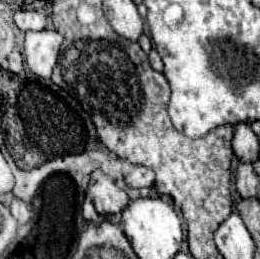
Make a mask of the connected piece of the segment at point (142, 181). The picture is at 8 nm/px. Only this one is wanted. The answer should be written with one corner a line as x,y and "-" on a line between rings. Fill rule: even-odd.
135,165
135,167
123,177
125,185
127,185
127,187
135,187
135,189
151,187
151,185
153,185
153,179
155,179
153,171
147,169
147,167
141,167
141,165

